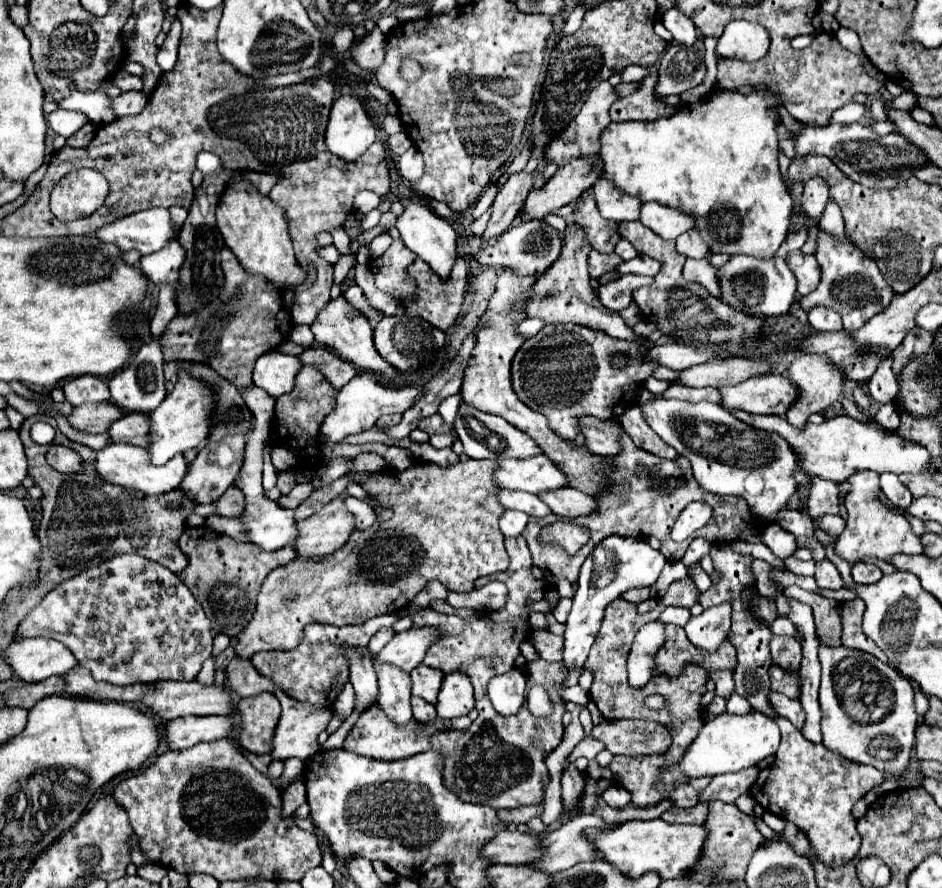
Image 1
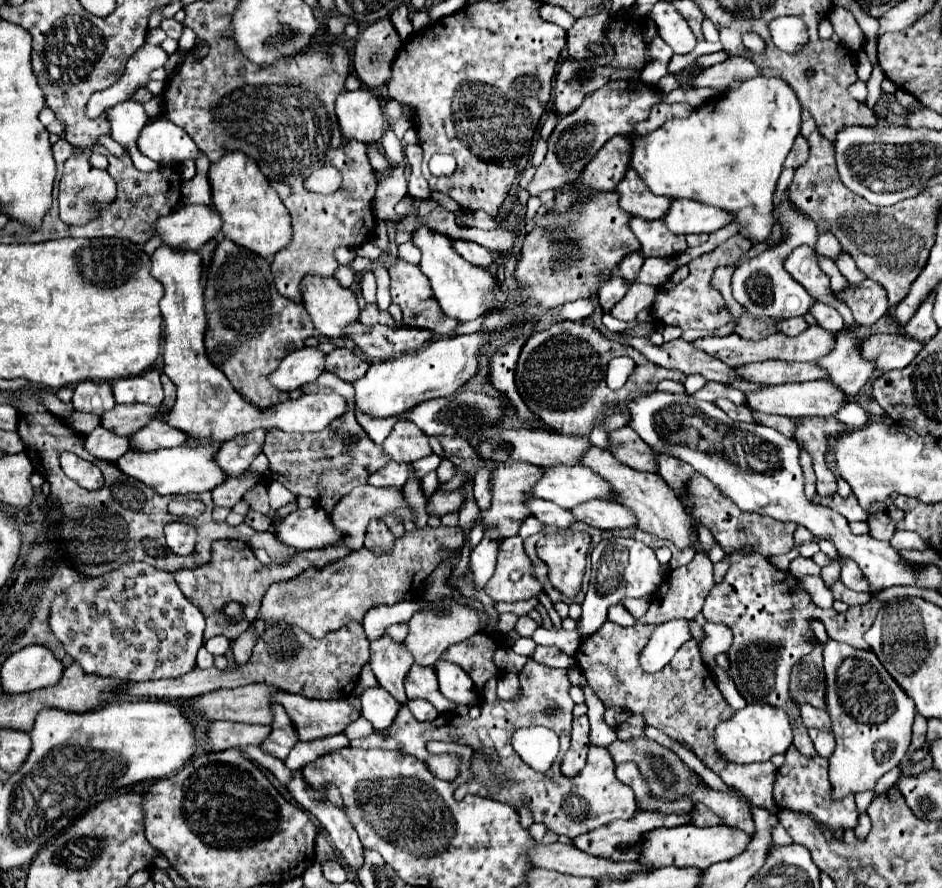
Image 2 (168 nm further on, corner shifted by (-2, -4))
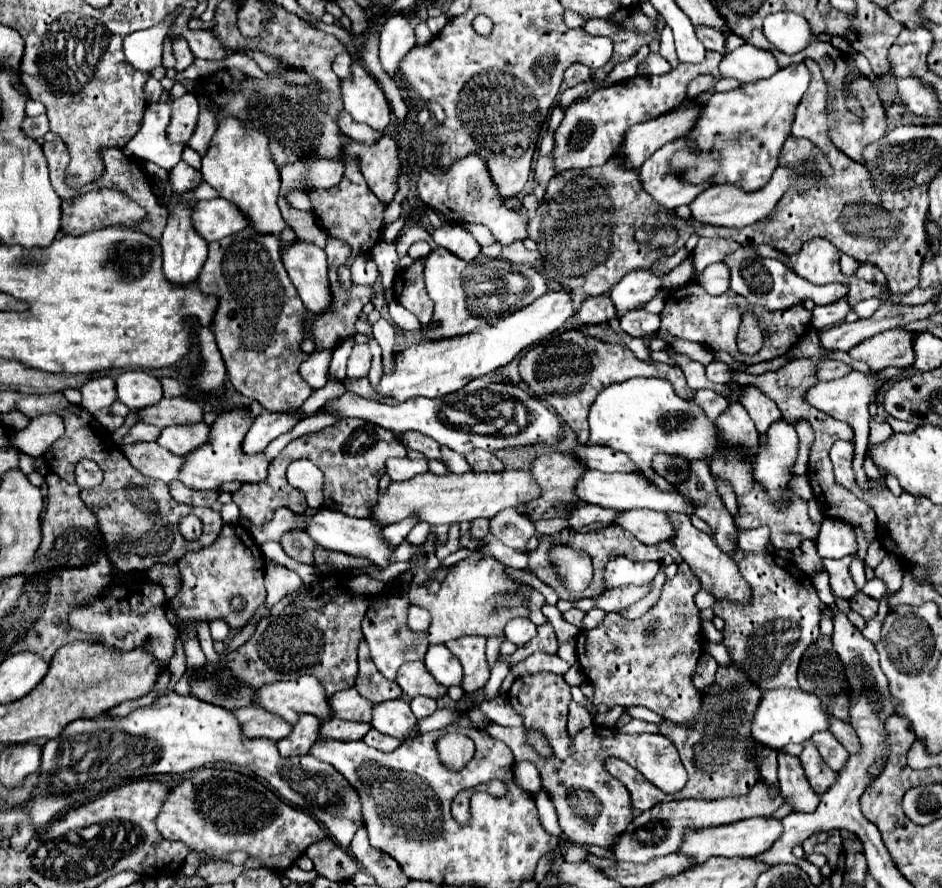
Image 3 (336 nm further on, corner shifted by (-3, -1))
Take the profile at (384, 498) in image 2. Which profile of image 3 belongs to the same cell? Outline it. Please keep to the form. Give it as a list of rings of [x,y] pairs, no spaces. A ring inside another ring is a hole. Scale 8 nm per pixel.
[[[502,470],[502,472],[466,472],[466,474],[444,474],[436,476],[432,472],[418,474],[416,478],[404,482],[390,482],[384,492],[378,492],[378,504],[370,506],[370,520],[380,522],[380,526],[396,524],[406,518],[418,518],[430,526],[440,524],[460,524],[474,518],[492,518],[504,508],[516,508],[528,500],[540,496],[540,488],[532,482],[532,476],[522,470]]]

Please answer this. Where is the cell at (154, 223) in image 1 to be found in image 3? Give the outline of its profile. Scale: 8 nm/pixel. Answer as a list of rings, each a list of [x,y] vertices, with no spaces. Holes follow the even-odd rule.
[[[212,198],[212,200],[200,200],[194,204],[192,224],[194,224],[194,230],[206,242],[216,242],[216,240],[222,240],[224,236],[244,230],[248,226],[248,220],[228,200]]]

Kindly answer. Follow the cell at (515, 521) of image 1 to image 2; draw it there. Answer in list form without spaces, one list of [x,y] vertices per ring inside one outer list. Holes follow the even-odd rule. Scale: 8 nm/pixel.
[[[527,517],[527,519],[523,521],[521,529],[519,529],[519,537],[521,537],[521,539],[527,539],[527,537],[531,537],[531,535],[539,533],[541,529],[543,529],[543,525],[541,525],[535,517]]]

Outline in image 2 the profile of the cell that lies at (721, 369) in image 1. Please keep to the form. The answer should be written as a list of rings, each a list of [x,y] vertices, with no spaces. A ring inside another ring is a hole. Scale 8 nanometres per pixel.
[[[759,361],[735,369],[745,381],[755,381],[761,385],[781,385],[781,383],[803,383],[825,379],[827,371],[817,363],[785,363],[785,361]]]

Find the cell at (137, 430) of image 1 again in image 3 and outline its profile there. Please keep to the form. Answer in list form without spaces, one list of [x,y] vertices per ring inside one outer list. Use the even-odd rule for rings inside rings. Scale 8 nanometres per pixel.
[[[204,422],[198,424],[186,424],[186,426],[168,426],[160,432],[156,438],[156,444],[164,446],[172,454],[188,454],[190,450],[196,450],[198,446],[204,444],[208,438],[208,426]]]

